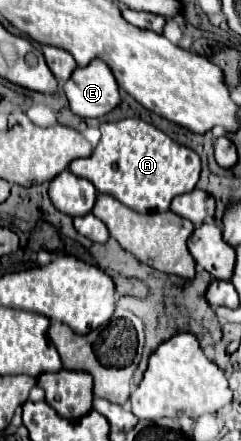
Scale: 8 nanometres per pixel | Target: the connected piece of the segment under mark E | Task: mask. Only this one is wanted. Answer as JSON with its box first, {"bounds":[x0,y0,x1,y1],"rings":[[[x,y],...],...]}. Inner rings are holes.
{"bounds":[63,60,119,118],"rings":[[[91,60],[85,68],[75,68],[65,82],[63,92],[75,114],[83,118],[99,118],[119,104],[119,86],[111,68],[101,60]]]}

